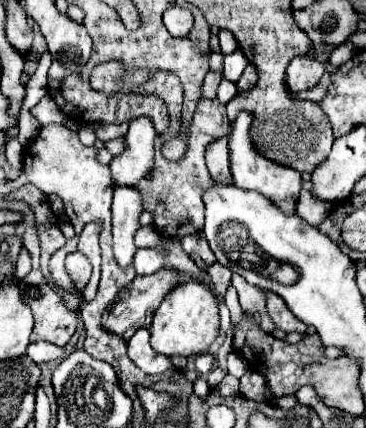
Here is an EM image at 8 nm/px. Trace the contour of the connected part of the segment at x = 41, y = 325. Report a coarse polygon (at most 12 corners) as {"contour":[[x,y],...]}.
{"contour":[[34,268],[20,292],[34,314],[30,340],[66,346],[78,314]]}

